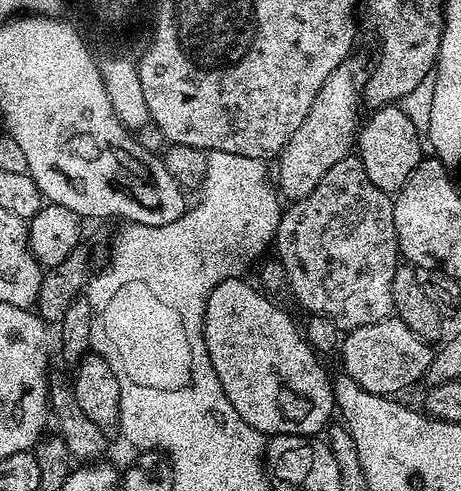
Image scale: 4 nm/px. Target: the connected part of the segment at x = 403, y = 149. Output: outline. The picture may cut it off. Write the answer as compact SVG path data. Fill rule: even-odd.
M386 106L378 108L372 113L369 121L362 123L359 135L355 141L356 155L361 157L363 170L367 170L367 178L379 186L379 190L396 194L411 178L415 166L423 158L423 150L419 146L422 133L415 130L415 122L407 118L407 114L400 106Z

